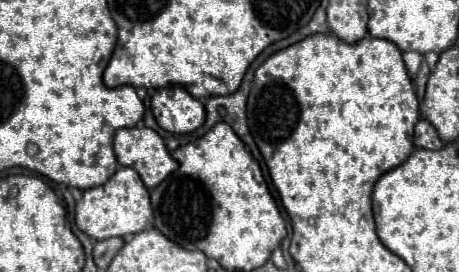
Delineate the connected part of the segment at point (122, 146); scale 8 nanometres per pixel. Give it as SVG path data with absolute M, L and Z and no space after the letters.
M121 128L115 134L115 156L121 166L135 168L149 190L179 166L167 152L163 138L151 128Z

